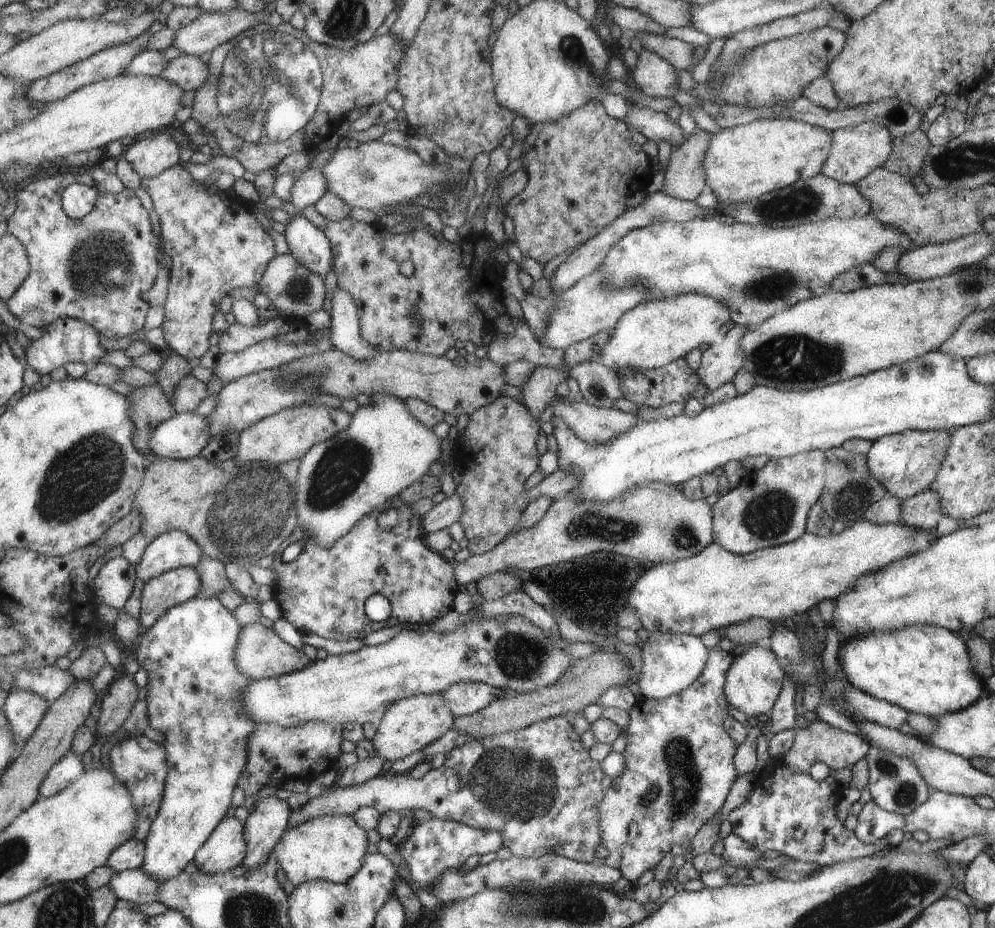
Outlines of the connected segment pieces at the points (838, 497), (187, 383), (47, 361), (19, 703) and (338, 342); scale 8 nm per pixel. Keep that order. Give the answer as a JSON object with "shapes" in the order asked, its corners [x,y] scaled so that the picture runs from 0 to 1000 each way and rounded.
{"shapes":[[[[835,482],[828,488],[833,496],[833,509],[829,509],[829,530],[823,534],[823,541],[829,554],[835,560],[848,565],[866,559],[872,546],[890,534],[891,528],[874,509],[870,490],[853,487],[847,482]]],[[[190,404],[178,412],[170,431],[176,445],[186,445],[196,442],[208,427],[208,414]]],[[[59,344],[51,348],[41,364],[31,367],[29,374],[24,375],[28,398],[35,399],[39,404],[51,403],[53,399],[69,390],[83,390],[88,397],[95,397],[104,392],[104,384],[108,377],[99,370],[99,358],[90,349],[79,344]]],[[[15,741],[10,746],[3,764],[11,780],[13,797],[18,805],[17,811],[40,783],[51,760],[49,754],[45,754],[37,746],[29,746],[23,741]]],[[[337,311],[333,317],[332,360],[333,375],[357,386],[373,388],[378,378],[361,361],[359,334],[351,315]]]]}

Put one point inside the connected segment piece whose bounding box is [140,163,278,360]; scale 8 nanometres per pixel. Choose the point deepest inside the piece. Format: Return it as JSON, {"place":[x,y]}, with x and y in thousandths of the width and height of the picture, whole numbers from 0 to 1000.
{"place":[216,261]}

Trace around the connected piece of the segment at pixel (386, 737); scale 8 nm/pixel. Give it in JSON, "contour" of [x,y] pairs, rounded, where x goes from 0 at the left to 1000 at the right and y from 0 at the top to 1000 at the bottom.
{"contour":[[[442,747],[413,749],[400,754],[390,763],[377,781],[377,791],[373,797],[376,813],[389,821],[405,817],[441,796],[451,787],[453,778],[455,778],[455,769],[451,767]]]}

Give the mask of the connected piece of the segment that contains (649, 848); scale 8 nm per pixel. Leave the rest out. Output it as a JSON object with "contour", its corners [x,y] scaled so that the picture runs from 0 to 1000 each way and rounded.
{"contour":[[[721,678],[703,686],[712,700],[705,726],[690,741],[662,754],[640,754],[630,766],[632,777],[625,788],[628,806],[624,810],[628,828],[622,836],[614,839],[614,847],[603,866],[604,909],[610,916],[606,932],[618,934],[624,940],[624,945],[635,953],[648,938],[658,935],[676,909],[694,907],[698,897],[727,869],[735,845],[742,837],[737,821],[741,802],[725,780],[732,772],[728,735],[738,706],[735,702],[719,698],[725,686]]]}

